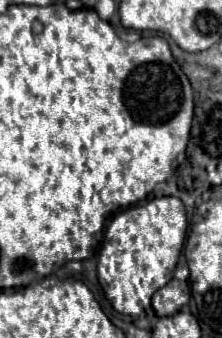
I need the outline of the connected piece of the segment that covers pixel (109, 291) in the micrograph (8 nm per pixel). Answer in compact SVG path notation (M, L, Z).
M154 198L144 206L132 206L114 216L106 228L98 263L98 282L120 314L140 316L151 305L152 294L172 280L186 240L186 212L178 198Z

